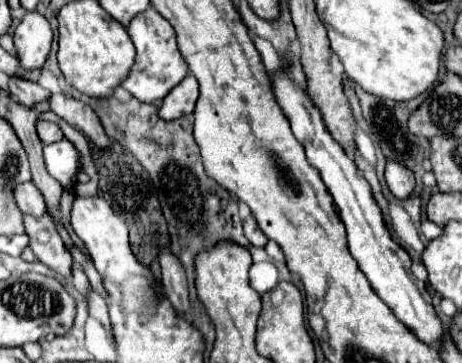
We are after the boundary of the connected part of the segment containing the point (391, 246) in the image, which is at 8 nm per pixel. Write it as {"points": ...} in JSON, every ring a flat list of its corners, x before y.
{"points":[[279,69,277,77,271,79,273,85,273,93,277,97,279,107,283,109,285,117,291,123,291,129,295,133,295,137,301,141,301,145,307,151,307,161,319,169,323,183,327,185,329,193,333,195,333,201,339,209,339,215,347,227,347,239,349,239,349,251,355,257,355,261,359,263,361,271,365,273,365,277,369,279,373,291,391,307,391,311,425,343,429,343,431,339,441,339,443,327,439,317,435,315,433,303,431,303,431,295,425,291,425,283,419,281,413,273,411,273,411,257,407,255,407,251,391,237,389,229,383,223,383,215,381,209,377,207,371,187,369,183,357,173,357,165,355,161,337,145,337,141,333,141,333,137,329,135,323,117,319,113,319,109,311,103,311,99,307,97,307,93,297,87,289,75]]}

